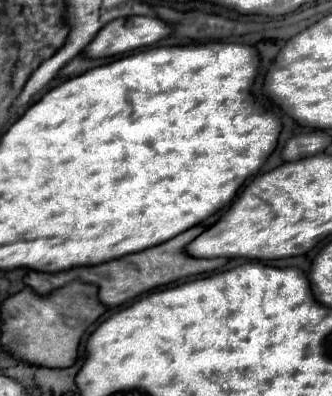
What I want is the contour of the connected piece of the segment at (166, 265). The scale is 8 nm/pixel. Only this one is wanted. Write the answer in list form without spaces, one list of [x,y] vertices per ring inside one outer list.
[[[193,226],[191,230],[179,234],[179,238],[171,238],[171,242],[159,244],[155,248],[147,248],[145,252],[137,252],[137,254],[129,254],[129,256],[121,256],[117,260],[109,260],[97,266],[77,266],[71,270],[63,270],[63,272],[37,272],[37,270],[29,270],[25,274],[25,284],[31,286],[37,294],[49,294],[51,290],[57,290],[61,286],[65,286],[71,280],[81,280],[81,282],[91,282],[99,286],[99,300],[105,306],[121,306],[125,302],[129,302],[131,298],[137,298],[143,292],[149,292],[153,288],[165,286],[171,280],[181,280],[193,274],[201,274],[201,272],[213,272],[217,268],[221,268],[223,264],[229,262],[229,258],[193,258],[185,252],[185,246],[189,242],[193,242],[203,230],[207,230],[207,226]]]

